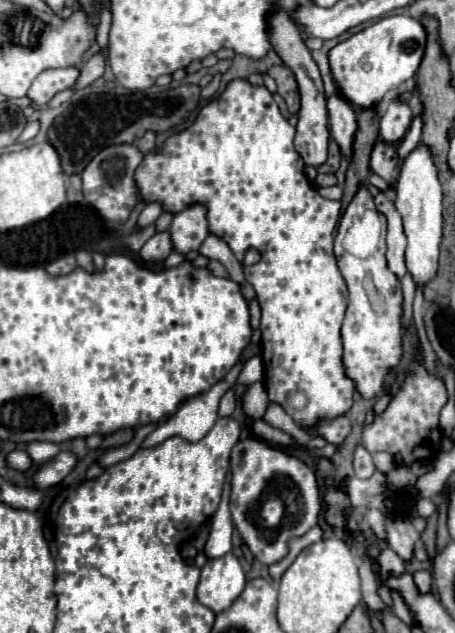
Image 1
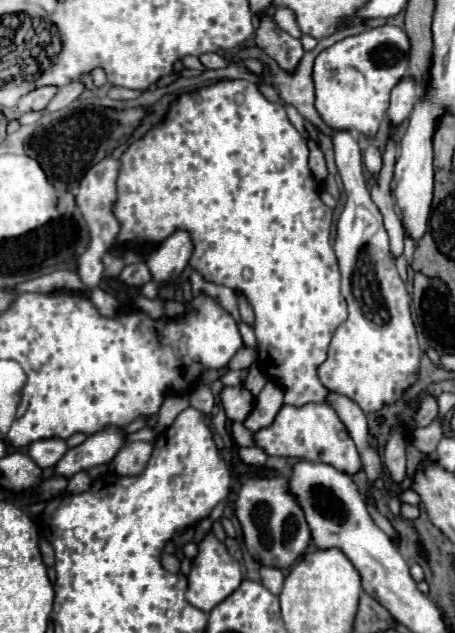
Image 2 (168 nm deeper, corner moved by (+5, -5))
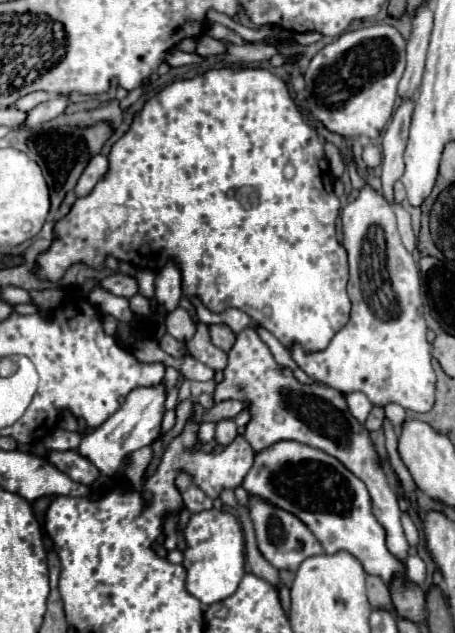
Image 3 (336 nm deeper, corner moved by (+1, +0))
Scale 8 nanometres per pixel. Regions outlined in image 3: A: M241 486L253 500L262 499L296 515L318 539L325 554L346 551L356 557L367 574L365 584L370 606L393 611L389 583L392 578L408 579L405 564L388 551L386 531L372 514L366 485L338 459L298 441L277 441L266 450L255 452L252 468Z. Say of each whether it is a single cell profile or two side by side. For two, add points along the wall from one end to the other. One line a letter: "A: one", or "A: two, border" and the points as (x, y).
A: two, border (367, 574), (376, 574), (388, 584)

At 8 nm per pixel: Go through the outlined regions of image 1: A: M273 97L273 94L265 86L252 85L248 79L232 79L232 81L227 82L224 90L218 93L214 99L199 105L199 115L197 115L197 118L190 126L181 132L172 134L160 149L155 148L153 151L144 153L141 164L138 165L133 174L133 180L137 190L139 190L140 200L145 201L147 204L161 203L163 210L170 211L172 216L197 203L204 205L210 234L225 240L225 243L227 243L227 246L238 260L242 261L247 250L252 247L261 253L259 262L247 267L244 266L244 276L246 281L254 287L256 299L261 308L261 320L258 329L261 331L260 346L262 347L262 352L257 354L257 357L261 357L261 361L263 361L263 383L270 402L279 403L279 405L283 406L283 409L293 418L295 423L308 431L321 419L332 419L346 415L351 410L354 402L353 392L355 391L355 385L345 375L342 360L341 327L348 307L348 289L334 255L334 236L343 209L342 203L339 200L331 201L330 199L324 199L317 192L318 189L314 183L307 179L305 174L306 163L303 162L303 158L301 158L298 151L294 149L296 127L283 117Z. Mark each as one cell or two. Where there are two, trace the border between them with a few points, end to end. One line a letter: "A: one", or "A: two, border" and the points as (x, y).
A: one

